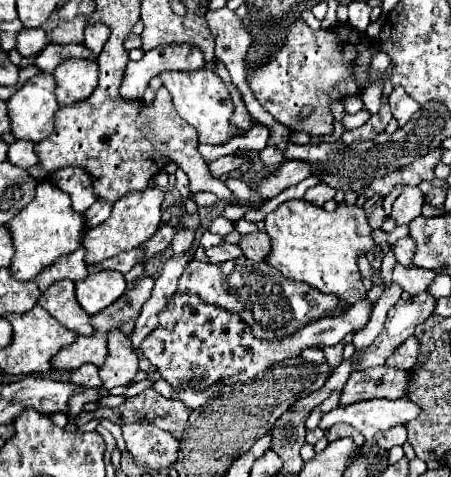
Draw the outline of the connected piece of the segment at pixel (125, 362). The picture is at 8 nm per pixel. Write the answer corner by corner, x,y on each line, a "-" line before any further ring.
119,329
109,331
107,339
109,355
105,363
99,367
99,375
105,389
125,385
137,375
137,353
131,349
131,343
125,333

